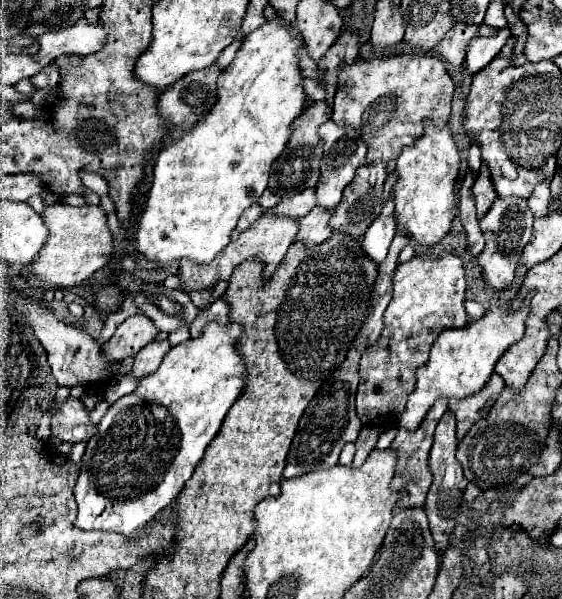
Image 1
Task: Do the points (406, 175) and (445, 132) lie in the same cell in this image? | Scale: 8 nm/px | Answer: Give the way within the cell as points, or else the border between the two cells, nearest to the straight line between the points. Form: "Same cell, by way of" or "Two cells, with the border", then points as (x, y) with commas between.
Same cell, by way of (416, 169)

